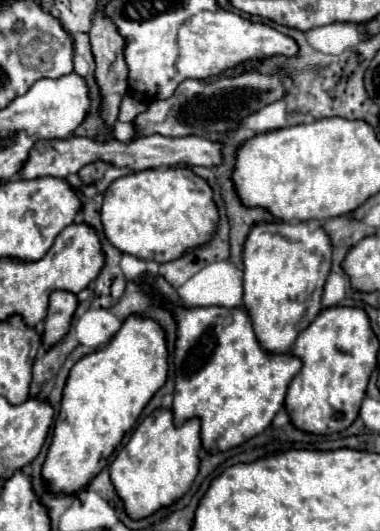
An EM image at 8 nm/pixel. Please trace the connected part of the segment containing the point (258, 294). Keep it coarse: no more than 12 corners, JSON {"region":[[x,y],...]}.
{"region":[[258,222],[244,306],[268,352],[322,310],[332,240],[308,222]]}

